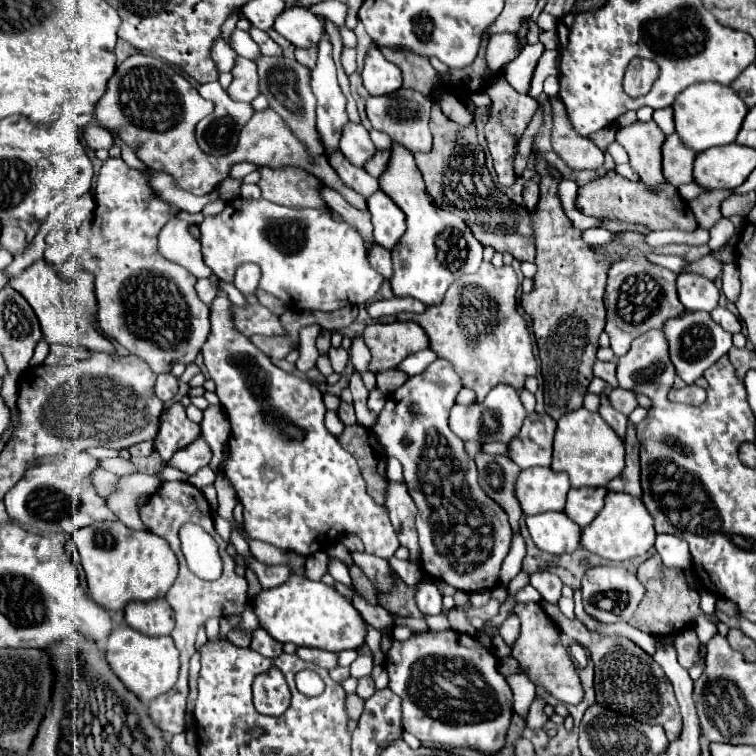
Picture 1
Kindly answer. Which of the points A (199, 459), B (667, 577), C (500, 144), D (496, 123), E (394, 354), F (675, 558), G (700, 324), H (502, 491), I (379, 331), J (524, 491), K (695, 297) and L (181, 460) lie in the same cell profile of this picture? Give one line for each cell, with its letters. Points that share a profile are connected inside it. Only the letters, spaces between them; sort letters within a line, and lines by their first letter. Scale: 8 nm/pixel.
A L
B
C D
E I
F
G
H
J
K

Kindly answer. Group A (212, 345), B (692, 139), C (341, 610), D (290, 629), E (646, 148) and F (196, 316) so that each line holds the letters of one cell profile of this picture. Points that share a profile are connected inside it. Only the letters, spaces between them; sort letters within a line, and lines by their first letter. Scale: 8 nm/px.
A
B
C D
E
F

